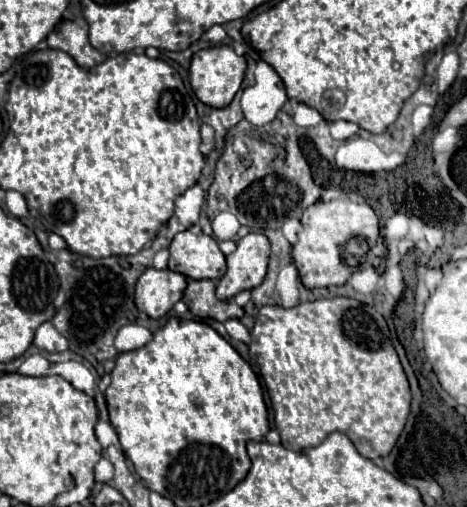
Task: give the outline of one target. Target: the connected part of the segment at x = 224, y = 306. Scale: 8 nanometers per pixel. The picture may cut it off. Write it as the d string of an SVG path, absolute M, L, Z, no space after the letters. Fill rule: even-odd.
M190 280L182 300L196 318L214 318L218 322L226 322L230 318L242 318L244 314L244 310L232 298L216 298L212 280Z

